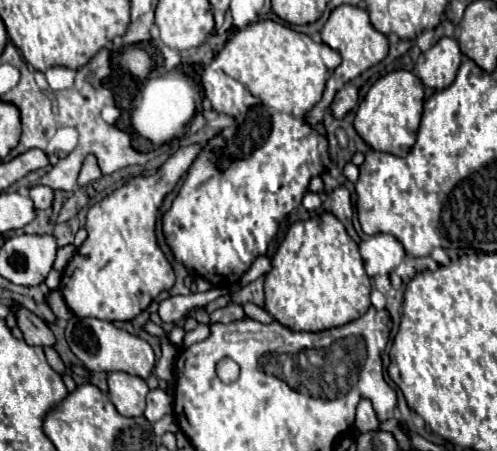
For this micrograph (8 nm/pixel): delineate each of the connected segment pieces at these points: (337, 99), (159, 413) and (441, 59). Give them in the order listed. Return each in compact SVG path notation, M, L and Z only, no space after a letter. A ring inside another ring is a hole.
M344 85L336 95L330 105L330 111L336 119L342 119L350 109L354 109L358 103L358 89L354 85Z
M152 389L148 395L146 395L146 411L144 411L144 417L154 423L158 419L162 419L164 415L172 413L172 395L164 389Z
M442 37L418 57L416 75L422 79L426 87L440 91L454 81L460 61L462 51L458 47L458 41L452 37Z

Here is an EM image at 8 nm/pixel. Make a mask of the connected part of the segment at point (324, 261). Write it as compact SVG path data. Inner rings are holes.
M322 211L306 221L294 223L288 229L286 239L280 243L278 251L272 257L272 271L266 275L264 309L284 327L290 327L296 331L320 331L336 325L346 325L348 321L354 321L356 317L360 317L360 313L366 313L370 307L370 289L372 289L372 283L364 271L358 245L352 241L344 225L332 213Z

